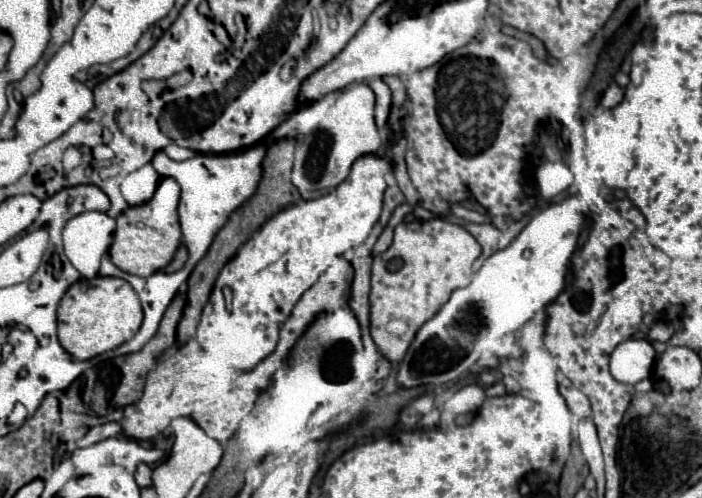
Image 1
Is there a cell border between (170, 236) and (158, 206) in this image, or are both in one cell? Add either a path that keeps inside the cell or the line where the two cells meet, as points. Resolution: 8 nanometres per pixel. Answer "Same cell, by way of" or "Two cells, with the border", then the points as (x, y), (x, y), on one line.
Same cell, by way of (162, 221)

